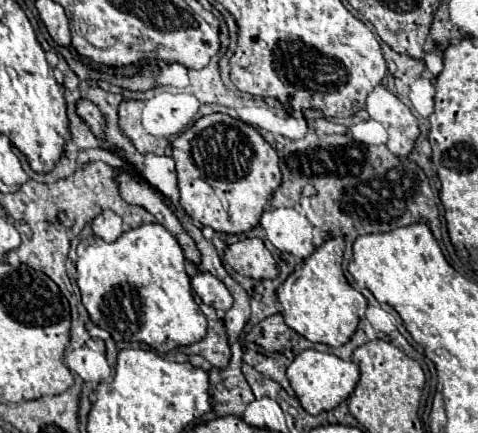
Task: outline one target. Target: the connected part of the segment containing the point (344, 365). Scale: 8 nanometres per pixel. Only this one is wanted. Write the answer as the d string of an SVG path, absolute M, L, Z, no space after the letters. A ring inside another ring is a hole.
M304 350L294 358L294 362L288 366L288 380L302 404L302 408L308 414L320 414L334 410L340 402L344 402L358 382L358 366L354 362L344 362L334 354L318 352L318 350Z

